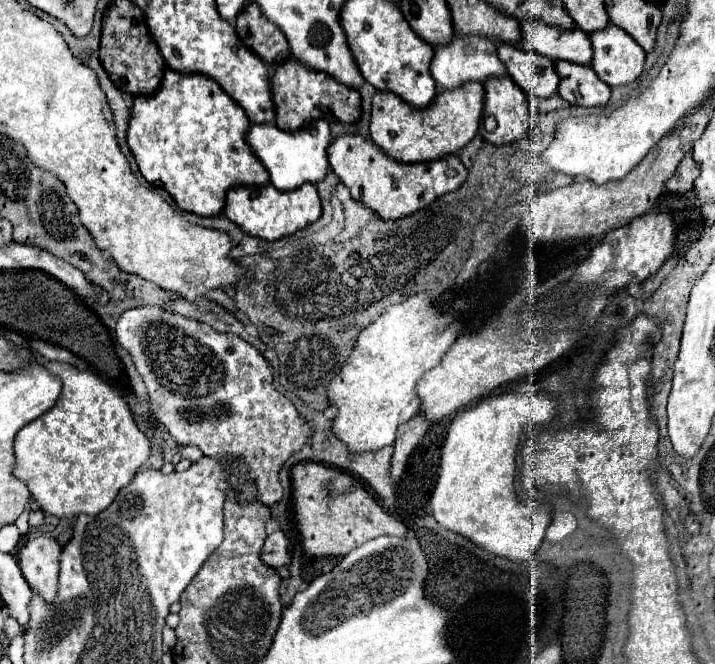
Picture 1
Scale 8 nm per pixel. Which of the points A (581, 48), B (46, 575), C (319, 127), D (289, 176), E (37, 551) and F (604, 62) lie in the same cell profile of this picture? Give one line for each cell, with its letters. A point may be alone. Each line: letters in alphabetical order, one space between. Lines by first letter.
A
B E
C D
F

